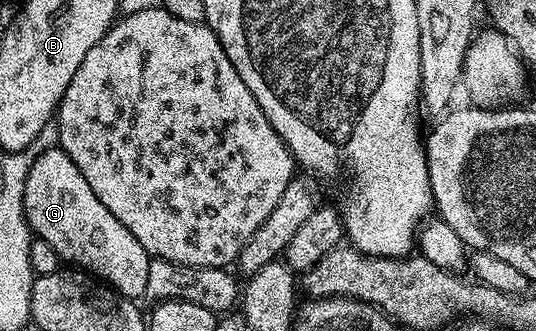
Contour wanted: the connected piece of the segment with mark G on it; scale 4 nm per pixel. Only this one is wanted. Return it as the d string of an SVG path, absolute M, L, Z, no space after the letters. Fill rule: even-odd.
M47 149L34 159L26 175L24 214L33 234L50 243L50 247L58 251L61 262L99 279L122 297L144 297L148 253L142 243L102 207L98 195L90 191L90 183L86 183L82 171L74 167L74 159L70 159L64 149Z

